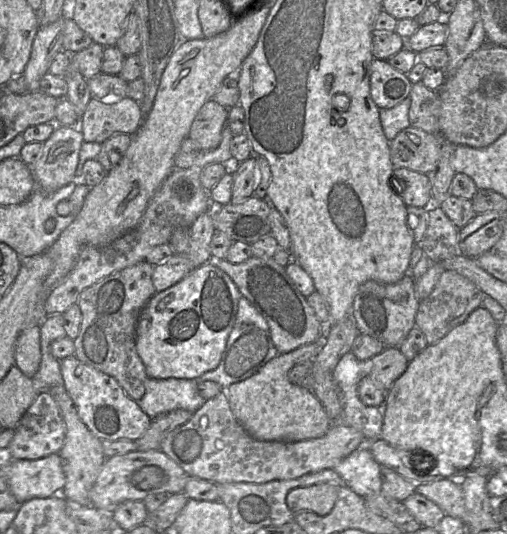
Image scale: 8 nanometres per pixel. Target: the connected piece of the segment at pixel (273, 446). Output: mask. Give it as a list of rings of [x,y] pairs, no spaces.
[[[222,391],[206,400],[187,422],[171,431],[162,441],[160,451],[178,464],[189,478],[201,478],[215,484],[266,483],[333,469],[351,452],[364,445],[366,438],[361,431],[339,424],[331,424],[324,436],[315,439],[299,442],[257,440],[236,420],[226,391]]]

